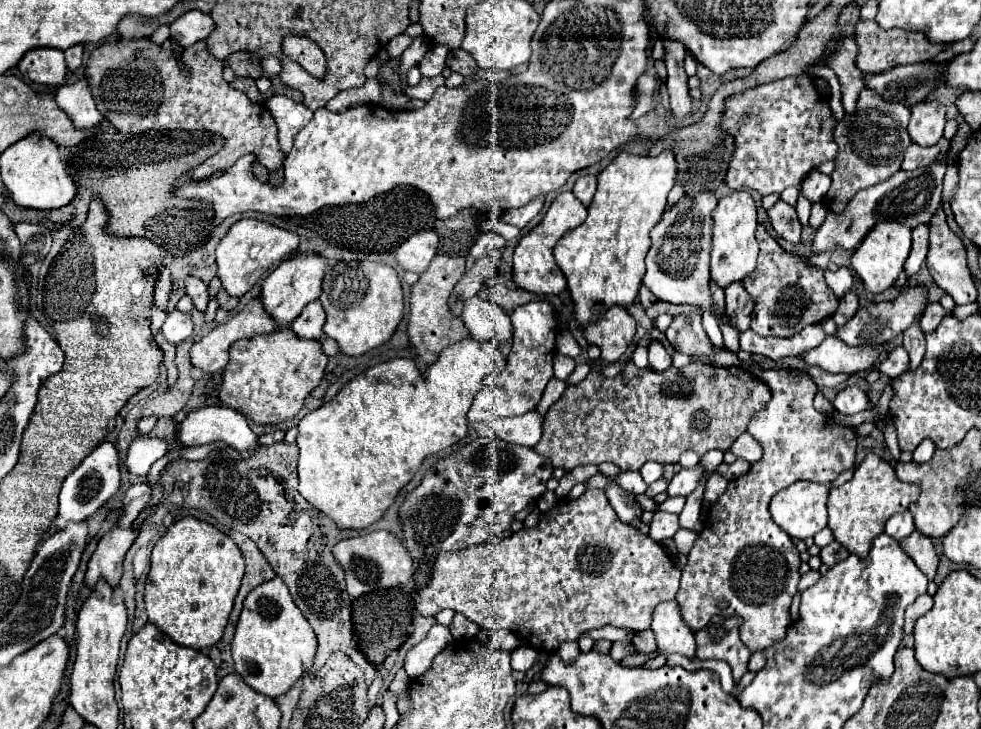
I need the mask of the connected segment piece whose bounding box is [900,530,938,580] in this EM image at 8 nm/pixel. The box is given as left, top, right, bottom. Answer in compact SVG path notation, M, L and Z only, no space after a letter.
M914 530L906 540L900 542L900 546L914 560L914 564L924 572L924 576L928 580L934 580L938 568L938 556L934 552L932 540L928 536L922 536L922 532Z

